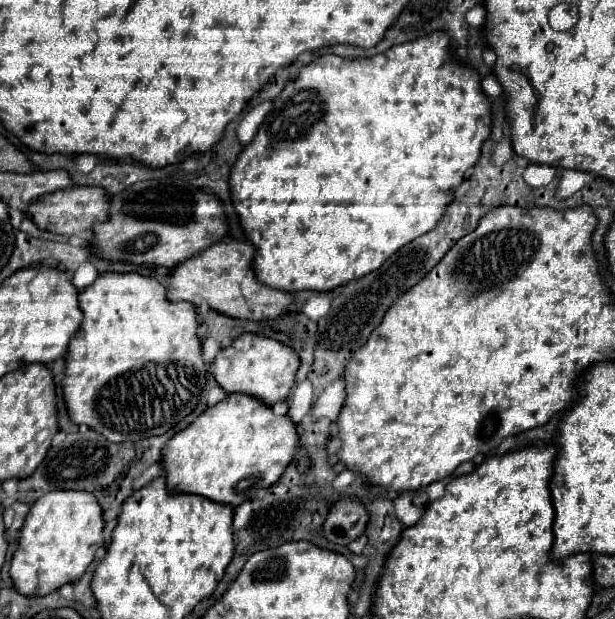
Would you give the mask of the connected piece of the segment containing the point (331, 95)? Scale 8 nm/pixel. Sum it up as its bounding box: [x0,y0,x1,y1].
[229,31,491,293]

